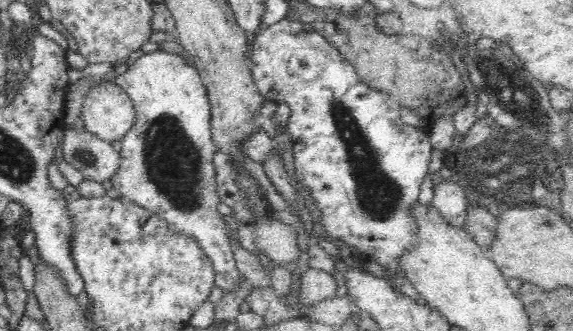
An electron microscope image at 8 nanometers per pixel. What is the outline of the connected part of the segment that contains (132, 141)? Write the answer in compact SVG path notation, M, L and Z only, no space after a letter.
M153 51L129 63L129 68L115 77L114 83L123 88L133 100L136 117L132 127L123 135L119 168L110 179L121 197L159 215L171 233L195 239L200 250L212 262L216 276L215 285L227 294L231 286L237 284L235 280L239 271L233 259L227 224L219 213L221 197L217 192L217 169L214 165L214 156L217 153L212 139L211 103L200 72L183 59L176 53Z

